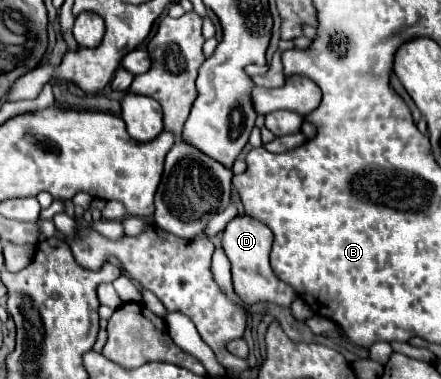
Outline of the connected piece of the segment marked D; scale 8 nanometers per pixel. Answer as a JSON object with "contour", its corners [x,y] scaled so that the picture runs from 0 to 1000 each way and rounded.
{"contour":[[[537,567],[533,578],[524,578],[524,588],[515,588],[503,617],[503,652],[524,694],[528,757],[560,805],[574,805],[587,794],[624,794],[628,805],[655,810],[673,789],[673,773],[651,747],[642,747],[610,699],[619,615],[601,588],[592,588],[565,567]]]}

